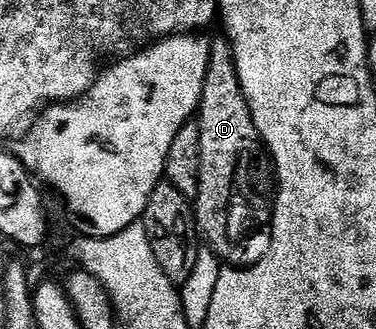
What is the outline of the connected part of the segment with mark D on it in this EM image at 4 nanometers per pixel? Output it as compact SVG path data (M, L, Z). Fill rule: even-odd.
M224 36L212 42L210 68L206 72L198 121L202 132L202 168L198 176L198 196L194 200L196 228L203 241L217 255L225 256L224 254L230 253L247 234L254 233L259 226L267 227L271 223L278 183L274 177L273 163L266 153L260 133L256 130L250 104L242 90L232 43Z

